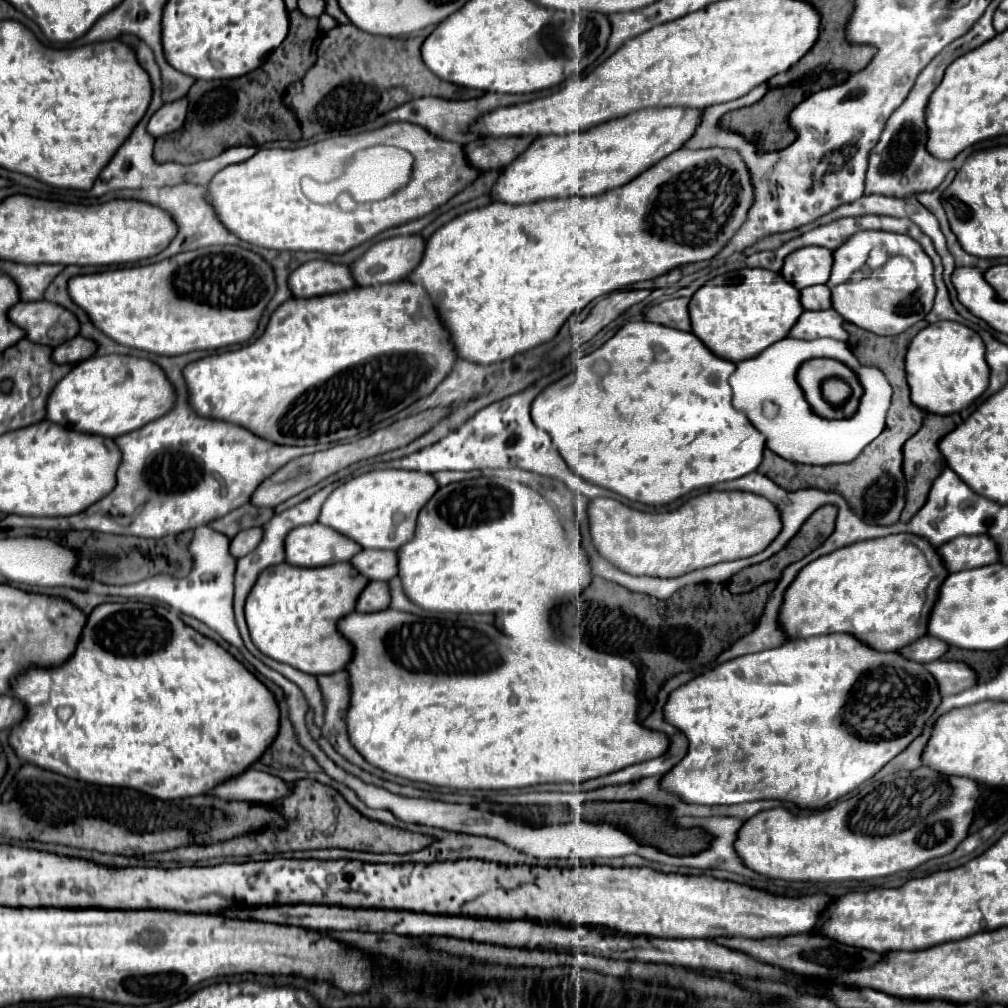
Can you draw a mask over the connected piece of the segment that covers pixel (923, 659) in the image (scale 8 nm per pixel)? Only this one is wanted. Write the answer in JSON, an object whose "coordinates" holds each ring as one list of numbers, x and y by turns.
{"coordinates":[[920,637,916,639,914,643,902,647,898,653,910,661,918,661,918,663,930,663,930,661,936,661,938,657,942,657,946,653,948,645,942,643,940,639,934,639,934,637]]}

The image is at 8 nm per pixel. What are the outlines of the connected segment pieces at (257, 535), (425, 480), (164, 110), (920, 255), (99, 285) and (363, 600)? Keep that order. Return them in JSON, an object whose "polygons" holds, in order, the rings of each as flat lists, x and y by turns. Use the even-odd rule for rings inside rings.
{"polygons":[[[244,529,230,541,230,555,234,559,240,559,248,555,262,539,262,529]],[[370,471,336,487,322,505,318,523,356,541,362,549,396,551,414,537,418,511,434,495,436,489,438,485,434,483,434,477,422,475,420,471]],[[184,97,184,99,178,99,178,101,174,101,174,103,162,105,162,107,150,117,146,131,148,131,154,139,158,139,158,137,162,137,162,135,166,135,166,133,172,133,172,131,180,129,182,123,184,123,184,117,186,117,186,97]],[[858,231,834,251,832,275,826,283,832,291,832,307,850,323,876,335,900,335,914,323,922,321,934,303,936,285,932,277,932,261,924,249,908,235,886,231]],[[234,245,204,247,198,251,178,253,174,259,144,267,72,277,68,281,68,295,88,313,92,325,112,341,156,355,184,355,190,351,208,351,246,343,254,335,266,303,274,295,274,273,268,263,252,251]],[[370,581,364,591,358,597,356,611,360,613,374,613,386,609,390,603,390,593,388,593,388,583,384,581]]]}

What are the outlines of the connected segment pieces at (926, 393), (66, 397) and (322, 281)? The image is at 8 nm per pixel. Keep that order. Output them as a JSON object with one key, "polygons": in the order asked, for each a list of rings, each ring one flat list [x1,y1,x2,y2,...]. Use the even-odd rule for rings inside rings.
{"polygons":[[[938,321,922,329,906,353,906,375,910,399,926,413,950,415,968,407,988,387,988,367,984,361,984,343,976,331,962,323]],[[102,355,80,361,56,383,46,401,46,419,72,431,114,439,158,419,172,403,174,389,158,365,138,357]],[[308,261,288,277,292,297,310,299,330,293,340,293,354,287,348,265,334,265,328,261]]]}

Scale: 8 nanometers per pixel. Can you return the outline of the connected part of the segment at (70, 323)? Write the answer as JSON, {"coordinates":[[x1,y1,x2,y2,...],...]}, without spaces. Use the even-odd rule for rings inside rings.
{"coordinates":[[48,301,16,303,16,305,8,311,8,319,10,319,14,325,22,327,22,329,26,331,26,339,30,339,32,343,42,343,42,345,50,345,50,347,62,343,64,339,72,339,72,337,76,337,76,333,78,333,78,321,76,321,76,317,74,317,70,311,62,309,60,305,54,305,54,303,48,303],[58,323,66,327,66,337,62,337,62,339,50,339,50,337,48,337,48,331,50,331,54,325,58,325]]}

